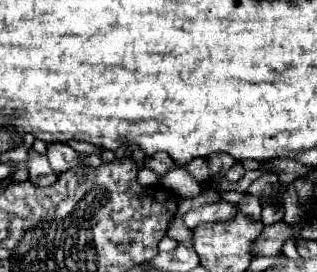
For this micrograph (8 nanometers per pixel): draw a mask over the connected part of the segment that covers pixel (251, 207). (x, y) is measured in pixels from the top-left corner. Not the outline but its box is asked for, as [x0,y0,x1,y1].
[239,195,261,221]

